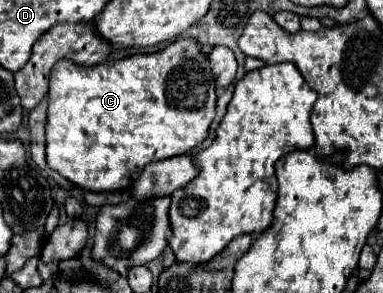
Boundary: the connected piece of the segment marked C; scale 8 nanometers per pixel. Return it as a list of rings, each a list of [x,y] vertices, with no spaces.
[[[180,38],[180,40],[172,42],[168,48],[154,52],[154,54],[132,54],[132,56],[124,56],[114,62],[104,62],[104,64],[94,64],[94,66],[82,66],[68,58],[62,58],[52,68],[48,98],[50,98],[50,104],[48,104],[48,124],[46,124],[46,162],[52,170],[60,172],[64,178],[74,182],[78,188],[92,190],[92,192],[124,190],[138,180],[138,176],[146,164],[150,164],[154,160],[164,160],[170,156],[186,154],[192,148],[200,146],[204,142],[204,138],[208,136],[208,128],[216,116],[216,80],[210,70],[208,56],[202,52],[200,44],[194,38]]]

